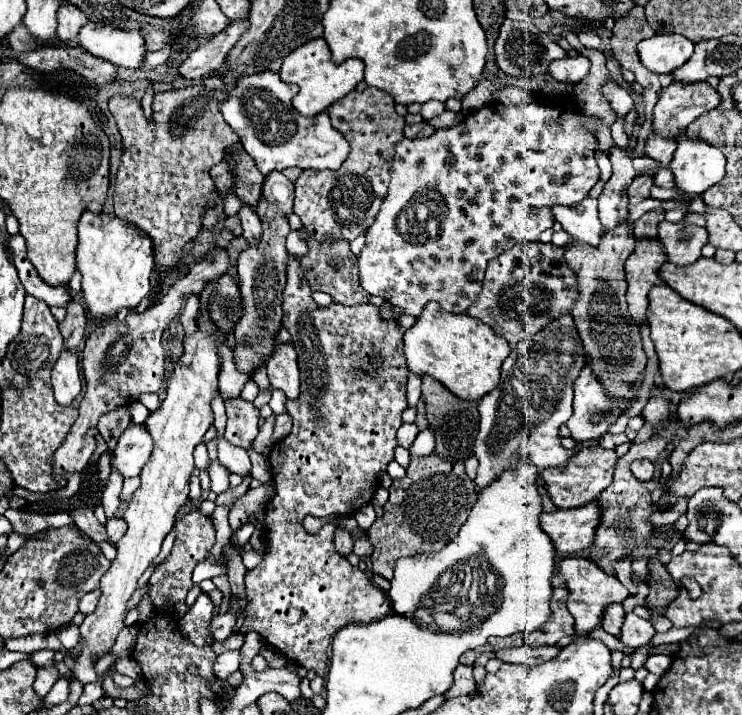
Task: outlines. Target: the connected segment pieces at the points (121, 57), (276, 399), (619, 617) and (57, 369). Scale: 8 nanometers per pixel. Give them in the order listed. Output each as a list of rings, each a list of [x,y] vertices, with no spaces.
[[[89,22],[81,28],[79,44],[93,56],[105,58],[123,68],[141,68],[147,52],[145,40],[139,32],[119,30],[95,22]]]
[[[273,390],[271,400],[269,400],[269,406],[271,406],[271,410],[273,410],[275,414],[283,414],[283,412],[285,412],[285,396],[283,396],[283,392]]]
[[[609,604],[603,614],[603,630],[613,634],[615,638],[619,638],[619,628],[623,624],[623,616],[625,616],[625,610],[621,604]]]
[[[61,352],[59,360],[51,370],[51,386],[55,392],[55,400],[59,404],[69,406],[73,398],[81,392],[81,378],[79,378],[79,364],[75,352]]]

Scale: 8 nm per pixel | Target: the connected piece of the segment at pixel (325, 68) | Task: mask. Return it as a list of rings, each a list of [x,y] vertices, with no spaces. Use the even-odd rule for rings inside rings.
[[[315,38],[307,44],[303,44],[301,48],[293,50],[289,56],[285,56],[279,76],[283,82],[299,86],[299,94],[293,98],[293,106],[299,114],[311,118],[311,116],[317,116],[319,112],[327,110],[339,98],[347,96],[363,80],[363,62],[357,58],[351,58],[337,66],[331,60],[327,42],[323,38]]]

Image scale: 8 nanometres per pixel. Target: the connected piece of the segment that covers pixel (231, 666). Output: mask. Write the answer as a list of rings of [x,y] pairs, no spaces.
[[[239,650],[233,652],[223,652],[217,656],[215,664],[213,664],[213,672],[217,678],[229,678],[239,666]]]

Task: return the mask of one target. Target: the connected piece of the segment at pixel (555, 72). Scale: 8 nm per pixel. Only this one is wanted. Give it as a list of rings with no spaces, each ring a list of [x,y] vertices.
[[[565,56],[563,60],[553,60],[549,72],[559,82],[577,84],[589,74],[589,68],[591,68],[591,62],[585,56],[575,56],[575,58]]]

